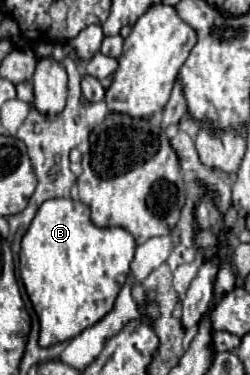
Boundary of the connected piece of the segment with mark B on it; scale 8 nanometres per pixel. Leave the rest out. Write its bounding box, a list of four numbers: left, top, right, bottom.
[20,198,134,348]

